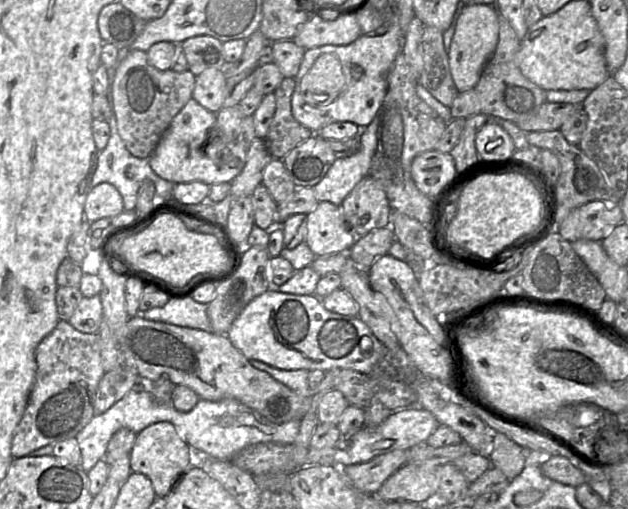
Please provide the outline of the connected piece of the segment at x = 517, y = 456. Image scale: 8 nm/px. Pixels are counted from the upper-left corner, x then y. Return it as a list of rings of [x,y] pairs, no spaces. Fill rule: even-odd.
[[[498,432],[493,439],[490,461],[493,467],[501,470],[512,481],[526,465],[526,450],[505,434]]]

